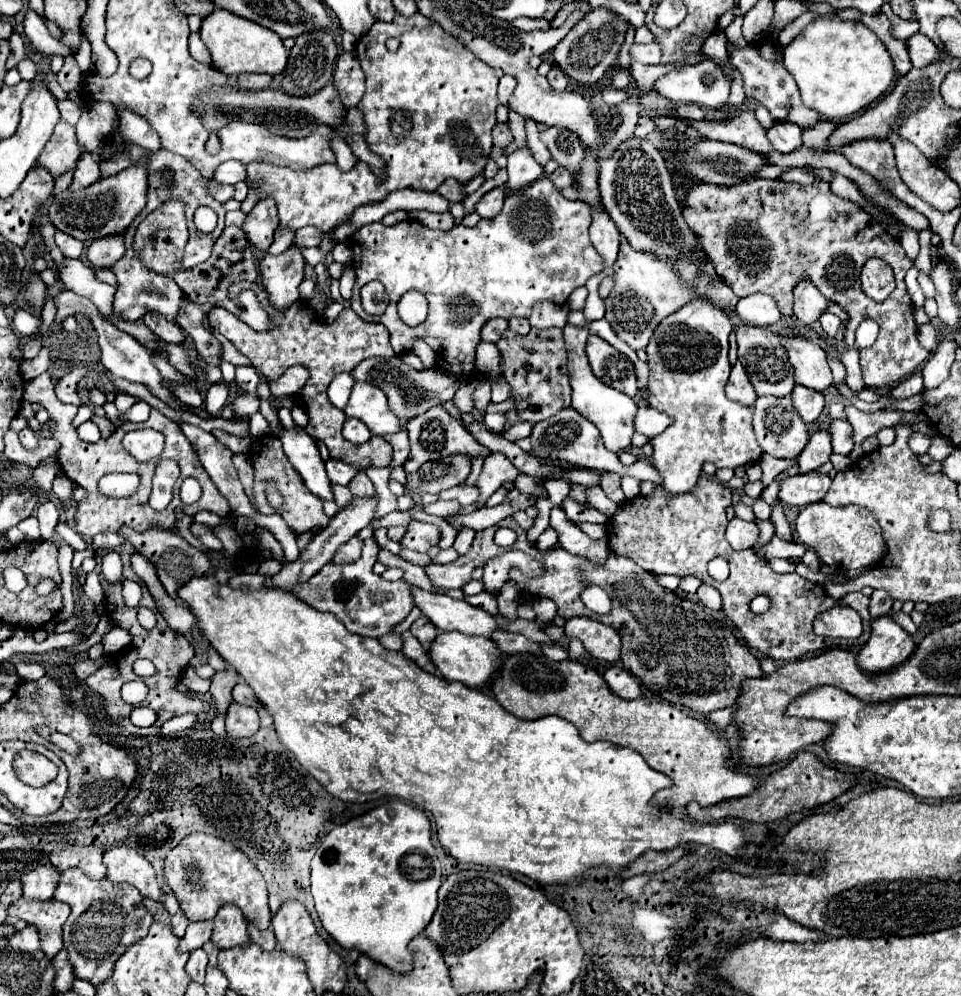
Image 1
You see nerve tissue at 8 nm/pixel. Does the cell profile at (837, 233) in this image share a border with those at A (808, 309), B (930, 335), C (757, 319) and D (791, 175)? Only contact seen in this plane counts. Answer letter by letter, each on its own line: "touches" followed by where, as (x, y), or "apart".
A: touches (814, 286)
B: touches (920, 341)
C: touches (766, 294)
D: touches (795, 182)

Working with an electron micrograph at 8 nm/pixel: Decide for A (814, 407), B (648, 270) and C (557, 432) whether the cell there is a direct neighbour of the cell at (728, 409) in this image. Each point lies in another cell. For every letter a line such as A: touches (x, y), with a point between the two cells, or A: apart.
A: apart
B: touches (664, 318)
C: touches (658, 471)

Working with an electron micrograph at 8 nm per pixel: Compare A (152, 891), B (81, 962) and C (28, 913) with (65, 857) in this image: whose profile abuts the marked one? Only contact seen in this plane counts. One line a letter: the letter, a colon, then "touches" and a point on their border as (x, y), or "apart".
A: touches (103, 864)
B: touches (83, 873)
C: apart

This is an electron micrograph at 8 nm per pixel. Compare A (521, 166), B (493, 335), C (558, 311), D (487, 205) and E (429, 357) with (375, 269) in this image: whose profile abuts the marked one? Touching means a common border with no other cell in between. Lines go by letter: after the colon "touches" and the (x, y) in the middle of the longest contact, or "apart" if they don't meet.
A: touches (526, 185)
B: touches (488, 321)
C: touches (545, 300)
D: touches (500, 209)
E: touches (428, 346)

